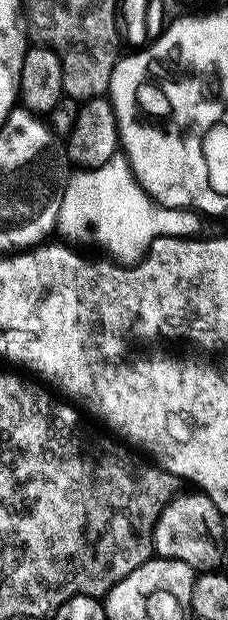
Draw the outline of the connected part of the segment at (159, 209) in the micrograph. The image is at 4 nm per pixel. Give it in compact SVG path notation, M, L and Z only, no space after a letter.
M115 154L112 158L108 158L108 162L104 162L104 166L83 168L75 173L75 176L73 173L67 179L58 215L57 231L63 232L67 236L63 236L67 241L83 240L86 244L95 244L96 247L106 251L103 253L109 259L119 264L133 266L146 255L150 245L162 236L197 237L201 233L198 231L204 223L203 217L189 208L166 208L163 204L157 204L134 177L134 171L130 168L130 162L125 155Z

